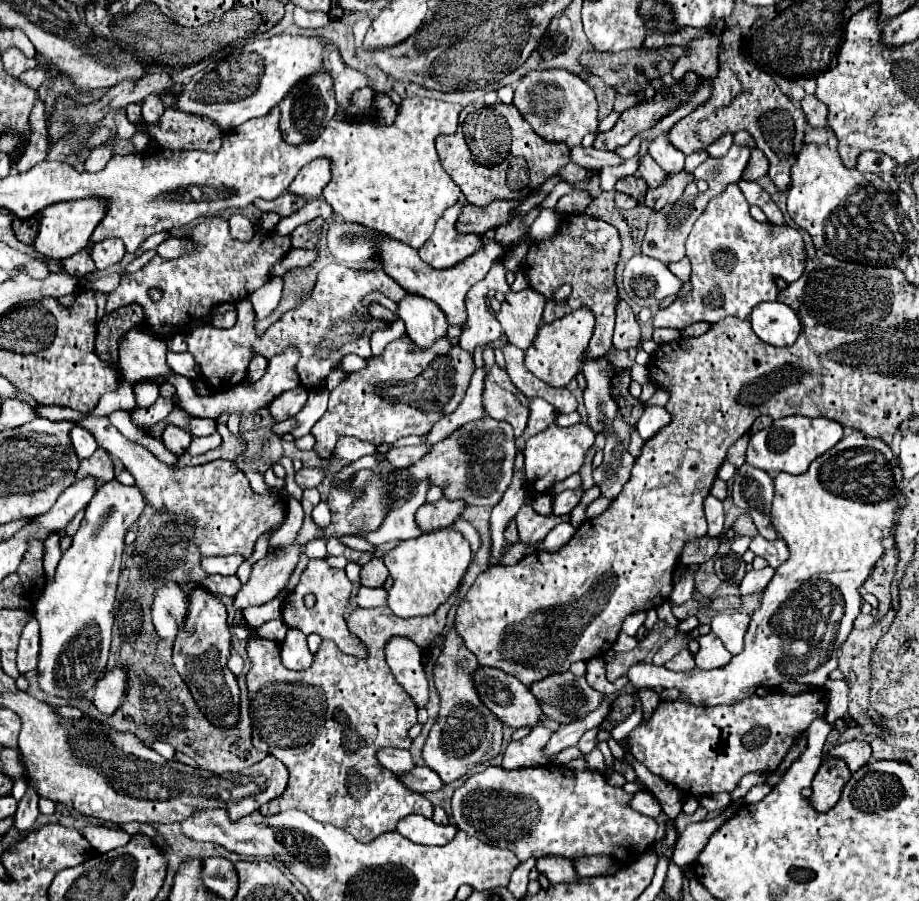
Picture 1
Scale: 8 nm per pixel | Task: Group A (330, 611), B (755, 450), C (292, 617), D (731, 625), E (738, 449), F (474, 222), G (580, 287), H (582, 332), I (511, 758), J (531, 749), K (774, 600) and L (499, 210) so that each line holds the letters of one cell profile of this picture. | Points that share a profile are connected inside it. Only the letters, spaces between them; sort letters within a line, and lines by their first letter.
A C
B
D
E
F L
G
H
I J
K

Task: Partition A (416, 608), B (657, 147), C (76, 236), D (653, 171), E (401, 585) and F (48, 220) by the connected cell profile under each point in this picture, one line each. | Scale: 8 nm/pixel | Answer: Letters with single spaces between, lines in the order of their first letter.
A E
B
C F
D

